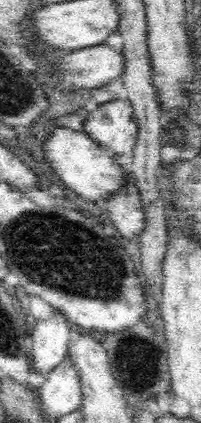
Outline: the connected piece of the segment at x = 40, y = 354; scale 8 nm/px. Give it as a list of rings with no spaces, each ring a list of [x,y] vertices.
[[[58,311],[46,321],[39,321],[29,333],[33,339],[30,369],[44,377],[54,371],[67,357],[70,323]]]

